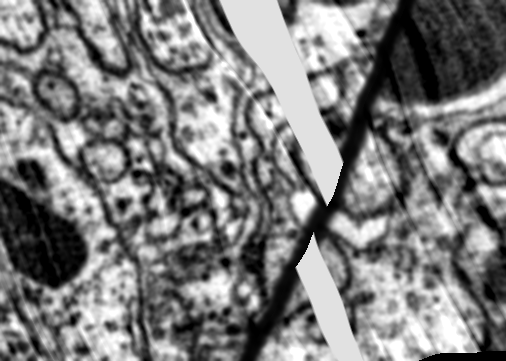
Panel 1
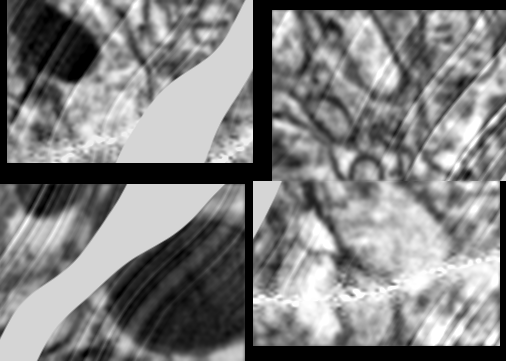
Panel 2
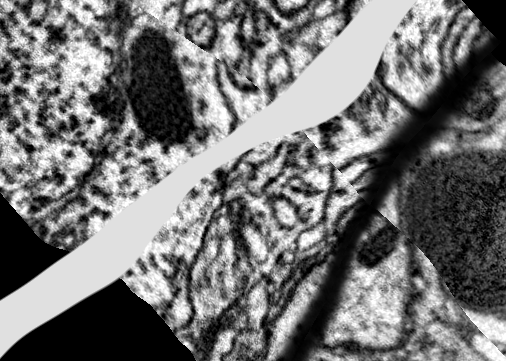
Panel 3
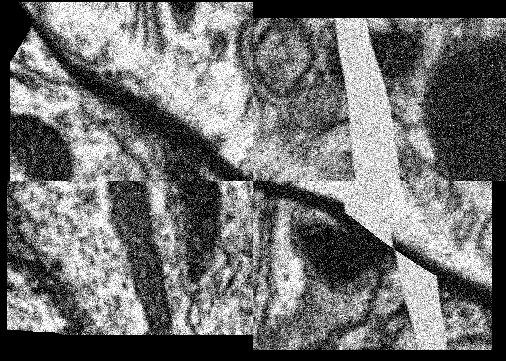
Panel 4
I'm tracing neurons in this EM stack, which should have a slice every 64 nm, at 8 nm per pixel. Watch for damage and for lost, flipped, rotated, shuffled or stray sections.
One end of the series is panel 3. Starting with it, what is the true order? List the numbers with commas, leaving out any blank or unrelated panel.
3, 2, 1, 4

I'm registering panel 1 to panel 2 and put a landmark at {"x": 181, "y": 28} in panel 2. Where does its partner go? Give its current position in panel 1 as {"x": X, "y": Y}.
{"x": 182, "y": 214}

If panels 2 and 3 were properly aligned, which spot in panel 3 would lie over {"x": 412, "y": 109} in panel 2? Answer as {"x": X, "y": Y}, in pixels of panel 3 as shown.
{"x": 286, "y": 31}

